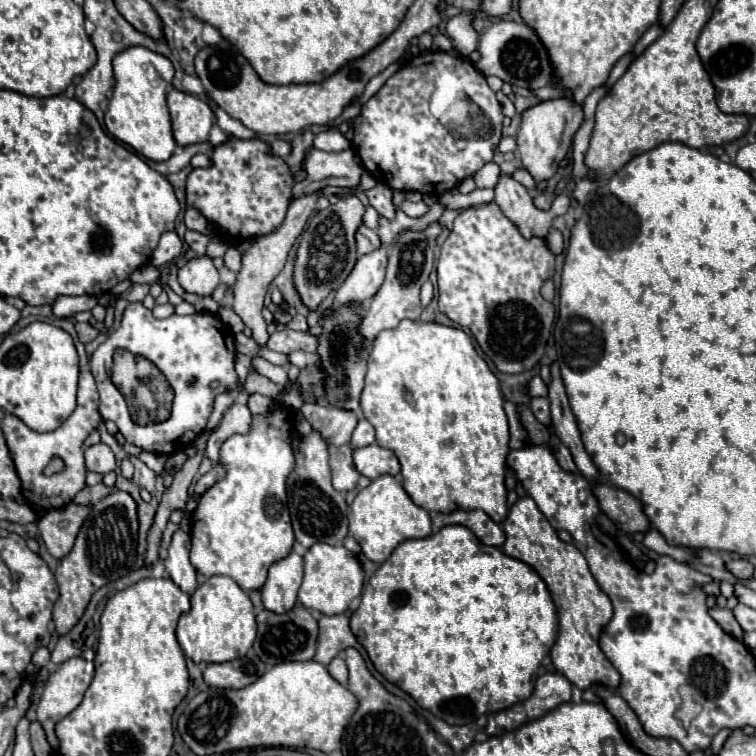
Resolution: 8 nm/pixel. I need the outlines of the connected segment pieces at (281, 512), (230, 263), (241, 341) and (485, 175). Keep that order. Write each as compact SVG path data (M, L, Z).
M280 404L266 416L254 416L252 428L248 434L230 436L220 450L220 462L228 466L228 474L224 480L216 482L208 488L192 514L192 550L190 562L202 572L206 578L210 576L230 576L242 590L260 590L262 582L266 582L266 566L274 562L274 558L282 558L286 550L292 550L294 530L286 504L286 478L294 468L292 454L292 430L294 420L292 412L282 408Z
M228 248L226 254L224 254L224 266L230 272L238 272L240 270L240 252L234 250L234 248Z
M240 332L236 336L236 352L242 352L242 354L248 354L250 358L254 358L254 340Z
M488 162L474 174L478 188L494 188L498 184L498 178L500 178L500 166L496 162Z

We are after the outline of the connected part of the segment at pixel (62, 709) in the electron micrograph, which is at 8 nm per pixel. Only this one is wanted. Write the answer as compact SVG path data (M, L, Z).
M70 658L66 662L62 662L46 680L44 684L44 692L42 692L42 698L40 698L40 704L38 704L38 722L42 724L44 732L46 732L46 738L52 746L52 750L58 750L58 736L54 734L54 726L66 718L72 710L78 708L78 704L82 702L82 696L84 692L88 690L90 682L94 678L94 664L84 660L84 658Z

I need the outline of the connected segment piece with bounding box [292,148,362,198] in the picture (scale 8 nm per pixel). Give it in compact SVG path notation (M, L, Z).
M314 148L306 160L308 176L306 180L296 182L292 194L294 198L300 198L302 194L308 194L324 186L354 188L360 182L360 168L362 168L362 160L352 148L336 154L328 154Z

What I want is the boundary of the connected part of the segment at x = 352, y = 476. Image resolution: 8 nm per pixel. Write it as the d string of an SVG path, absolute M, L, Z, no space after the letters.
M348 444L330 450L330 468L332 468L332 486L338 492L354 490L358 484L358 470L352 462L352 450Z

